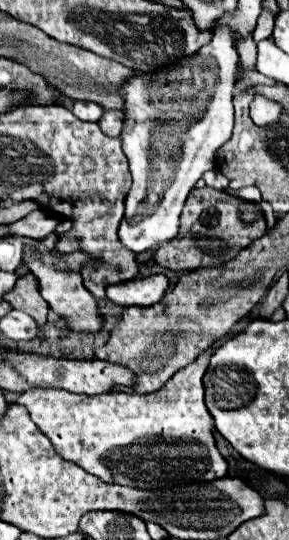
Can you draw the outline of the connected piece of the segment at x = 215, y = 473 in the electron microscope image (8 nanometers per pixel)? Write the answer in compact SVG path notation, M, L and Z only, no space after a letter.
M213 348L205 350L193 364L179 370L161 390L153 394L125 394L111 392L99 396L71 394L65 390L33 388L19 394L17 404L25 406L37 428L51 440L55 452L69 462L75 462L85 472L101 478L103 482L131 486L131 488L167 488L193 480L217 480L225 476L225 458L219 454L211 428L213 418L203 400L203 374L207 370Z

